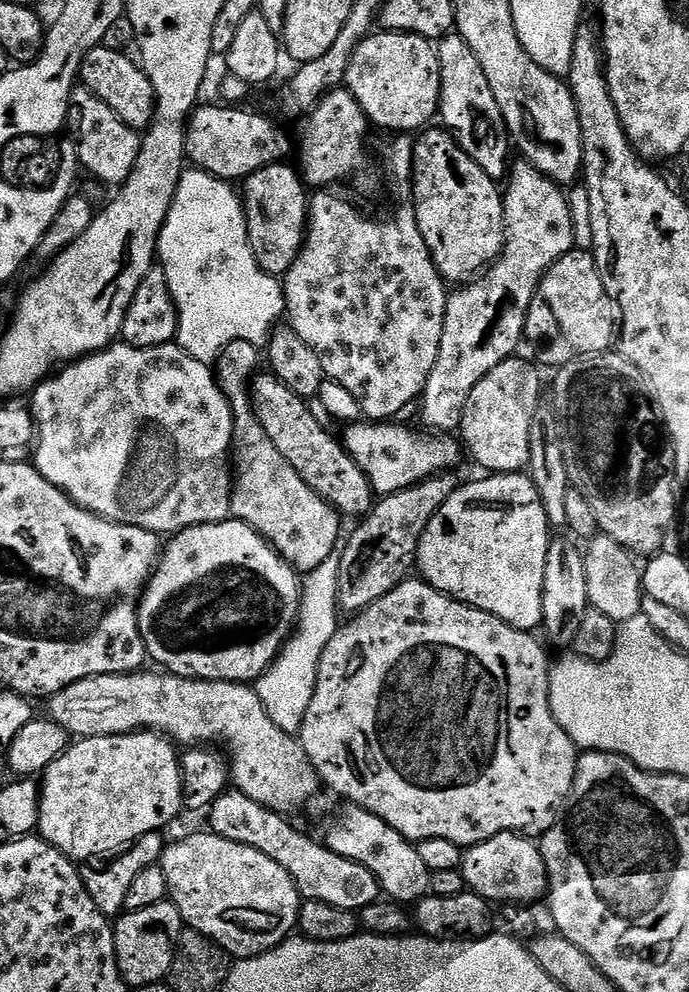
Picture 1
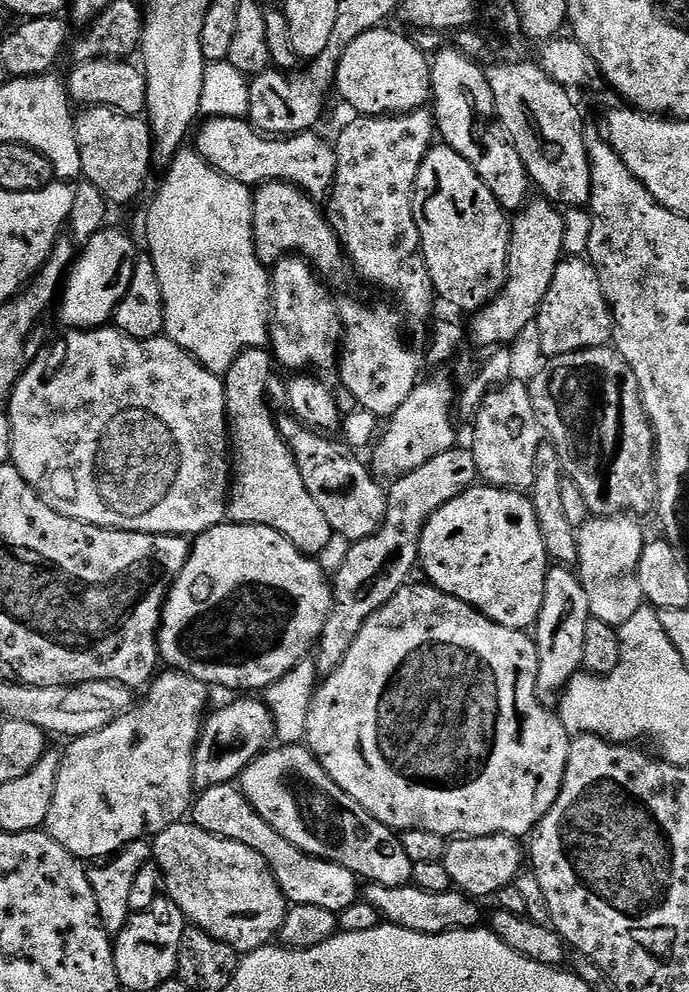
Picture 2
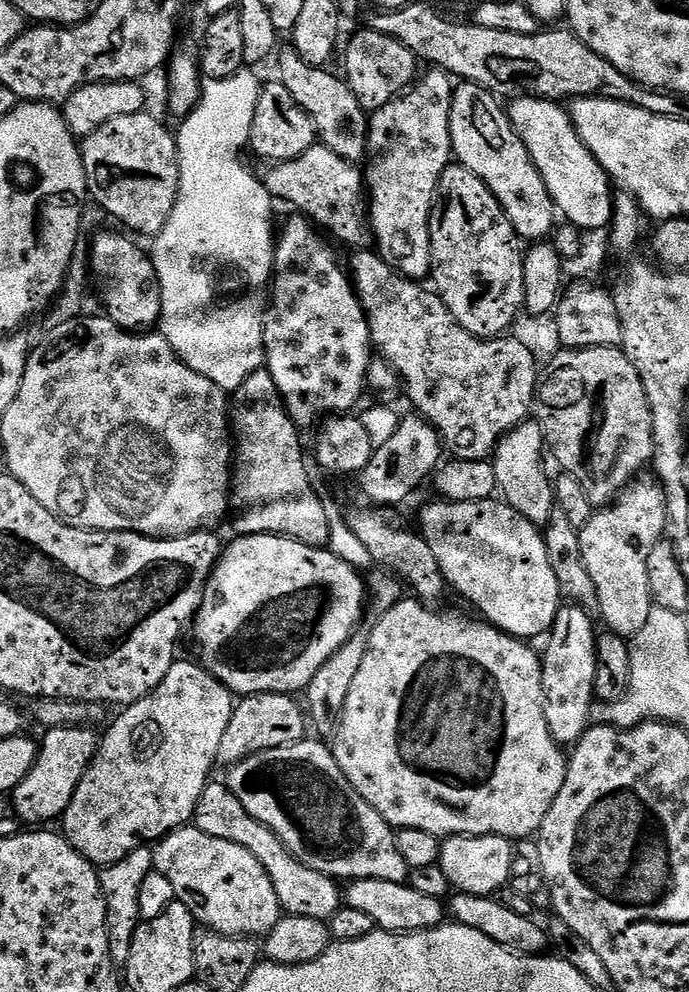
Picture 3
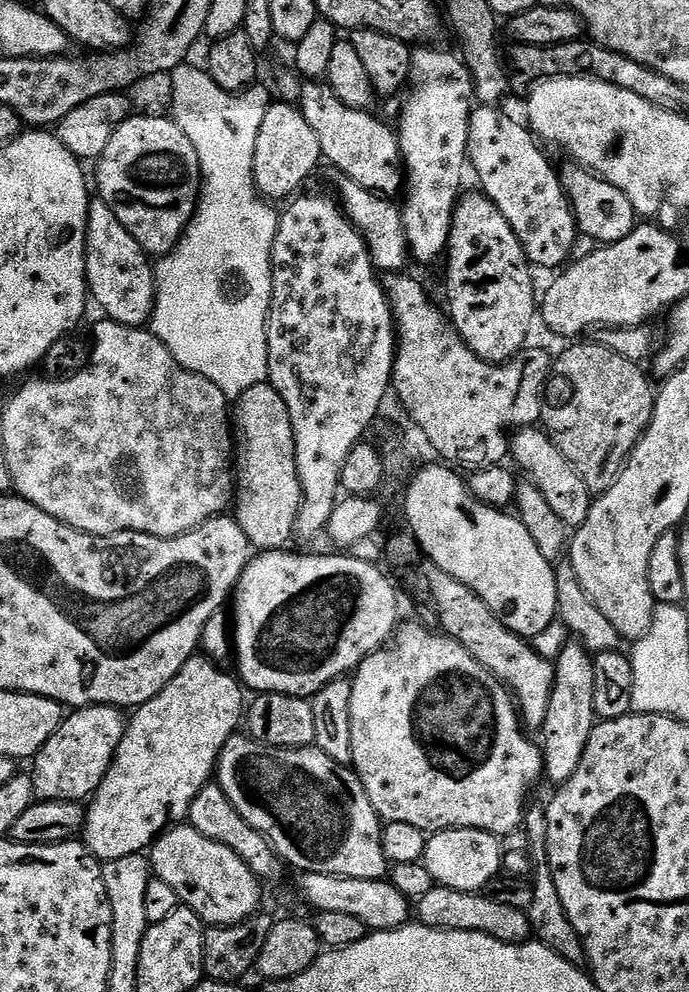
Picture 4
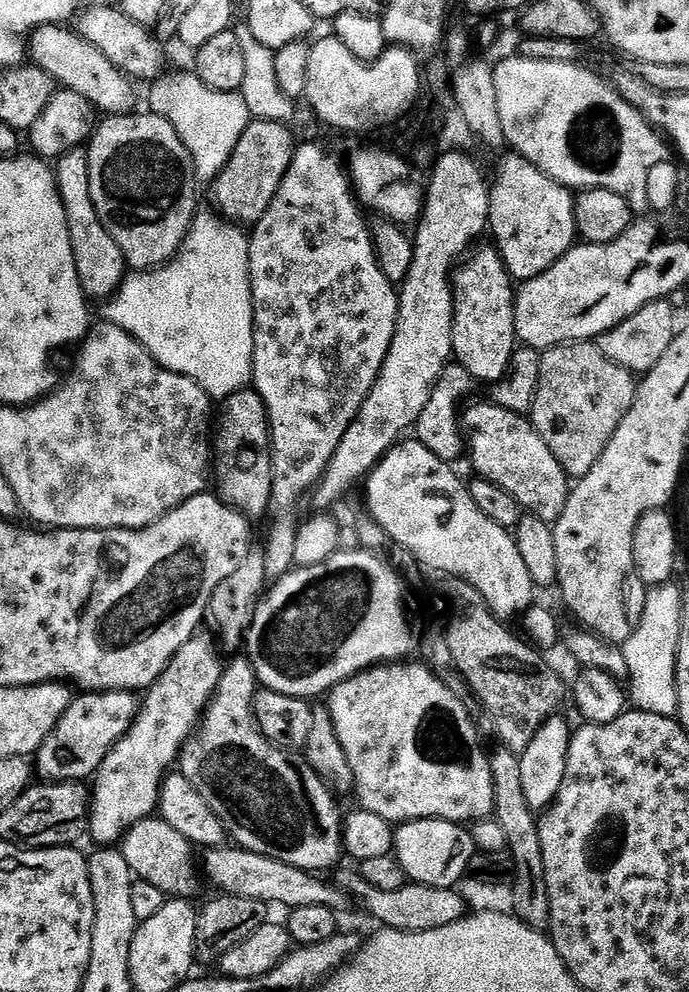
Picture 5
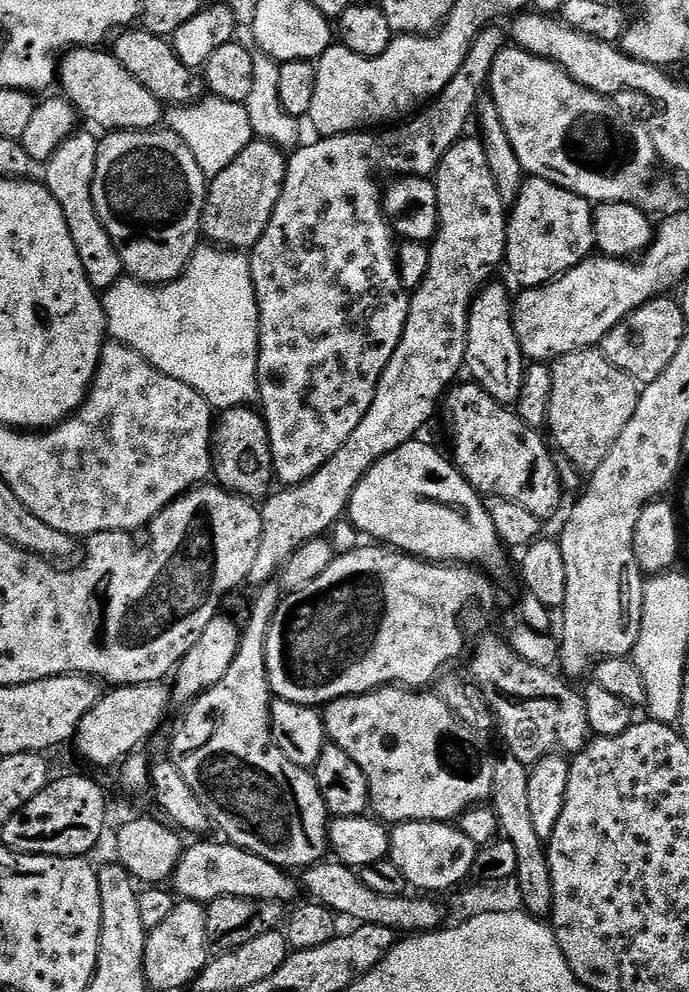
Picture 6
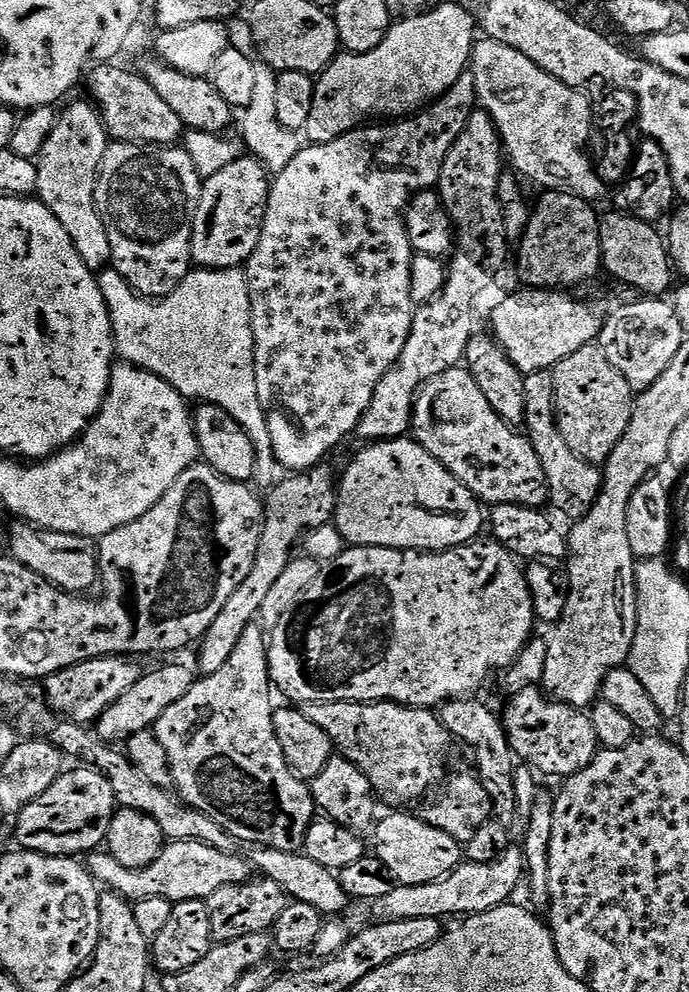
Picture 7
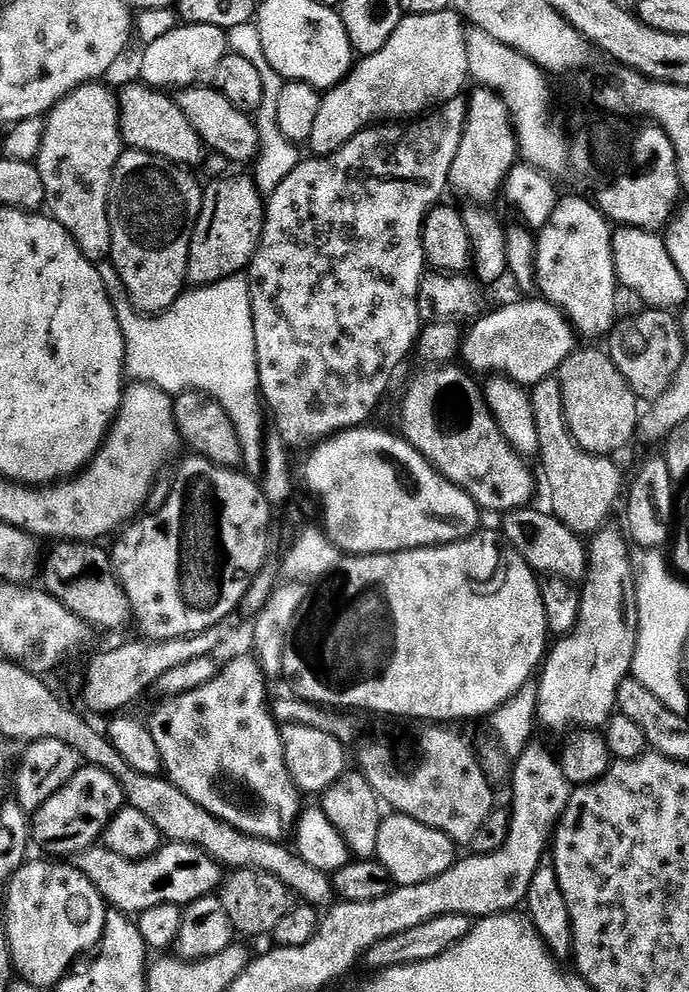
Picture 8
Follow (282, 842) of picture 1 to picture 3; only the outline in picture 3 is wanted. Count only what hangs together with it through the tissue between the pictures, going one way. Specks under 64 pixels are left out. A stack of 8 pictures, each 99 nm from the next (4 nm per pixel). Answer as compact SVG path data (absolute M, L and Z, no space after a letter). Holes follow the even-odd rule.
M209 782L205 784L202 794L196 802L194 827L210 834L214 838L222 838L226 842L234 842L254 854L266 872L274 894L278 896L281 909L287 915L301 916L327 921L329 917L342 907L342 890L333 877L322 874L318 870L310 870L310 866L300 864L284 849L281 842L262 822L250 814L236 798L227 783Z

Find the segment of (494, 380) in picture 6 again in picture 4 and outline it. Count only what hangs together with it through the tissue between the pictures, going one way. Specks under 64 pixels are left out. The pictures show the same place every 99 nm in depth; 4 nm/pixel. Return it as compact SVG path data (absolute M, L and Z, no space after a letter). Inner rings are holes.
M475 190L469 196L461 195L459 197L456 209L452 212L452 225L450 226L450 232L448 234L448 245L446 247L446 259L448 258L448 265L444 268L444 292L448 295L448 308L446 307L447 315L450 317L450 323L465 344L468 349L474 354L478 354L484 360L490 360L493 362L499 362L501 360L508 360L520 349L525 347L524 339L528 336L528 323L532 320L532 312L537 311L538 300L532 297L532 276L530 271L530 265L528 263L528 256L522 250L522 246L518 242L518 238L514 234L514 230L510 226L510 222L506 222L506 218L502 218L502 214L498 210L498 206L494 206L494 202L489 200L484 195L483 191Z

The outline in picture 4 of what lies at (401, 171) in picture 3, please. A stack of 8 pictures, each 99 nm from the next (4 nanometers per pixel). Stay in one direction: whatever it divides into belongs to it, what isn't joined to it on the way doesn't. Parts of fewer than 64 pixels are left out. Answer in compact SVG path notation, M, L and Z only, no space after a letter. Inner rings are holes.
M416 46L411 49L408 57L408 75L406 89L408 97L400 108L400 121L394 124L396 141L402 157L402 172L406 177L406 187L403 189L404 204L400 208L401 226L404 230L405 242L411 255L422 263L445 253L448 245L448 234L452 225L452 212L458 203L456 192L456 167L466 152L468 138L468 117L471 115L471 105L468 99L473 99L473 83L464 61L454 51L447 52L444 48L428 48L432 46Z

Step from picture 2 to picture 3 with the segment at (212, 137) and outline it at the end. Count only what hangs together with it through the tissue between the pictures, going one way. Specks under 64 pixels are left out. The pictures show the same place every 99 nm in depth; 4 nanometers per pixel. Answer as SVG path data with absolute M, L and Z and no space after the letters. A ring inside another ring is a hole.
M317 142L293 160L281 160L269 168L272 169L262 176L262 183L277 201L285 200L286 203L293 204L296 207L293 209L299 215L308 217L317 229L323 230L333 241L338 240L352 248L351 250L364 250L369 247L366 176L357 165L338 158L338 154L334 154L325 144Z

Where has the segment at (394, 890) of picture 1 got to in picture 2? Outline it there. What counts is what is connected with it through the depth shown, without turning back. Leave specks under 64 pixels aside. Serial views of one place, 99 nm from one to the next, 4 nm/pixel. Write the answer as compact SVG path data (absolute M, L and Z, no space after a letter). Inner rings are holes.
M276 746L271 750L261 752L260 755L252 759L250 766L246 766L246 770L238 781L238 787L244 793L244 797L250 802L250 806L254 806L254 810L258 810L258 814L262 814L262 818L266 818L266 822L270 822L270 826L274 826L274 830L278 830L278 834L282 834L282 838L286 838L286 842L294 842L294 846L298 846L298 850L302 850L311 856L317 856L319 860L338 862L338 866L346 866L346 870L350 870L364 882L381 884L382 886L402 886L403 884L413 883L414 865L402 846L400 836L393 829L388 828L382 822L378 822L378 818L371 816L358 802L354 802L354 798L350 798L350 794L346 794L346 790L342 790L342 786L338 786L334 782L334 778L330 778L330 774L326 774L326 770L316 761L316 756L308 747Z

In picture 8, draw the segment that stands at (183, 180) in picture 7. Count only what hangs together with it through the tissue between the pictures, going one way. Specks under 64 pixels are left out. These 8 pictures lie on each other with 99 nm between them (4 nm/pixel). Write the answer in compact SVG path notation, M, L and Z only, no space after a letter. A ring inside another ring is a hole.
M125 150L120 153L120 161L112 175L112 185L108 195L108 217L110 218L110 238L112 254L110 264L120 275L119 283L128 294L132 307L141 314L159 314L171 308L188 284L188 259L192 231L196 229L196 217L200 215L202 184L192 177L189 169L172 164L148 152Z

